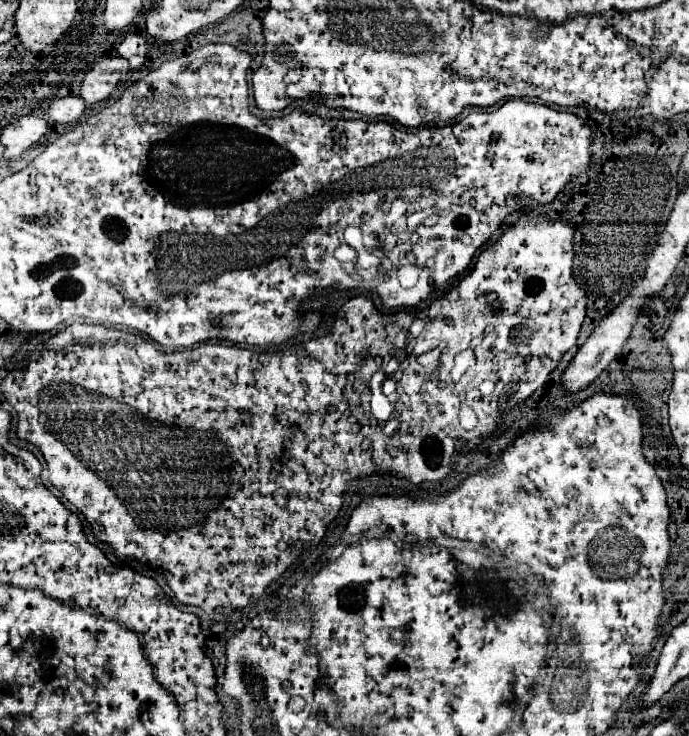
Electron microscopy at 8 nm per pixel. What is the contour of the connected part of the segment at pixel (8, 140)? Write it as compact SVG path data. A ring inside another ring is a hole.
M19 118L15 124L9 124L1 134L1 144L7 148L7 158L17 158L23 150L39 142L49 130L47 120L41 118Z

